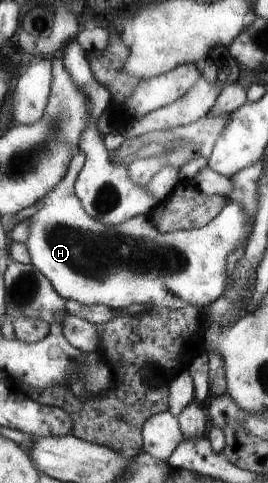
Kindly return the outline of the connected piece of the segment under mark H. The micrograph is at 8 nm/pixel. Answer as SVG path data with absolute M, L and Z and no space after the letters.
M83 151L76 152L63 177L32 204L39 206L37 211L22 221L28 225L24 244L30 263L51 282L59 297L74 299L85 305L107 305L115 310L131 303L155 304L178 310L187 304L201 308L224 293L226 255L236 245L246 243L252 228L244 209L237 202L227 201L211 221L192 230L160 232L146 214L137 214L117 225L106 226L87 215L73 189L85 160Z

